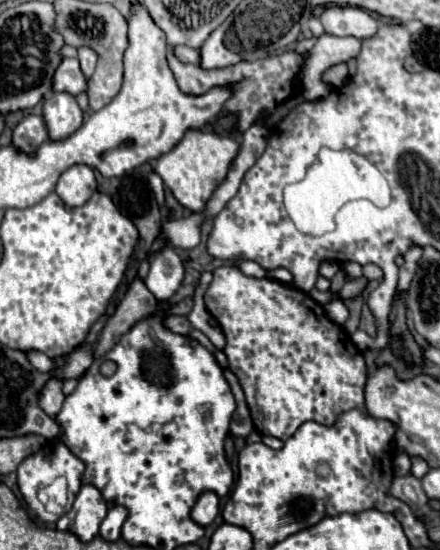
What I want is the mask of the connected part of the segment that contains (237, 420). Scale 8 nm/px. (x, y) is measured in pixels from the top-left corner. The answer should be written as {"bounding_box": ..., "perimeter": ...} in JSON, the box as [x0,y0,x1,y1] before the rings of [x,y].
{"bounding_box":[224,369,254,439],"perimeter":[[[224,369],[224,377],[226,377],[226,381],[230,383],[230,389],[232,389],[234,397],[236,397],[236,411],[234,411],[234,415],[232,415],[230,431],[232,431],[232,435],[246,439],[246,437],[254,431],[254,423],[252,423],[252,419],[250,419],[250,411],[248,411],[248,407],[246,407],[244,393],[242,393],[242,389],[240,389],[240,383],[238,383],[236,375],[234,375],[230,369]]]}

